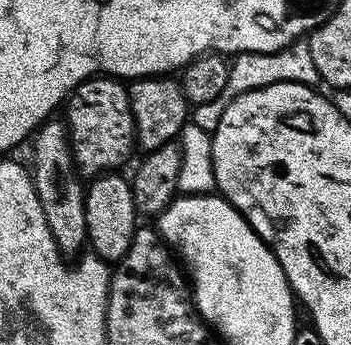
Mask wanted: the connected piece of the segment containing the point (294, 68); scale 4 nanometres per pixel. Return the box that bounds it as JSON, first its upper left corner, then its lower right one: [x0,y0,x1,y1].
[191,39,320,133]

